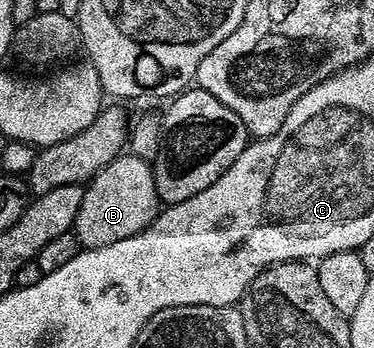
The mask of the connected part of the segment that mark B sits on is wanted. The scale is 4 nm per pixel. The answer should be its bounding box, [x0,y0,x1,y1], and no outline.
[71,155,159,249]

